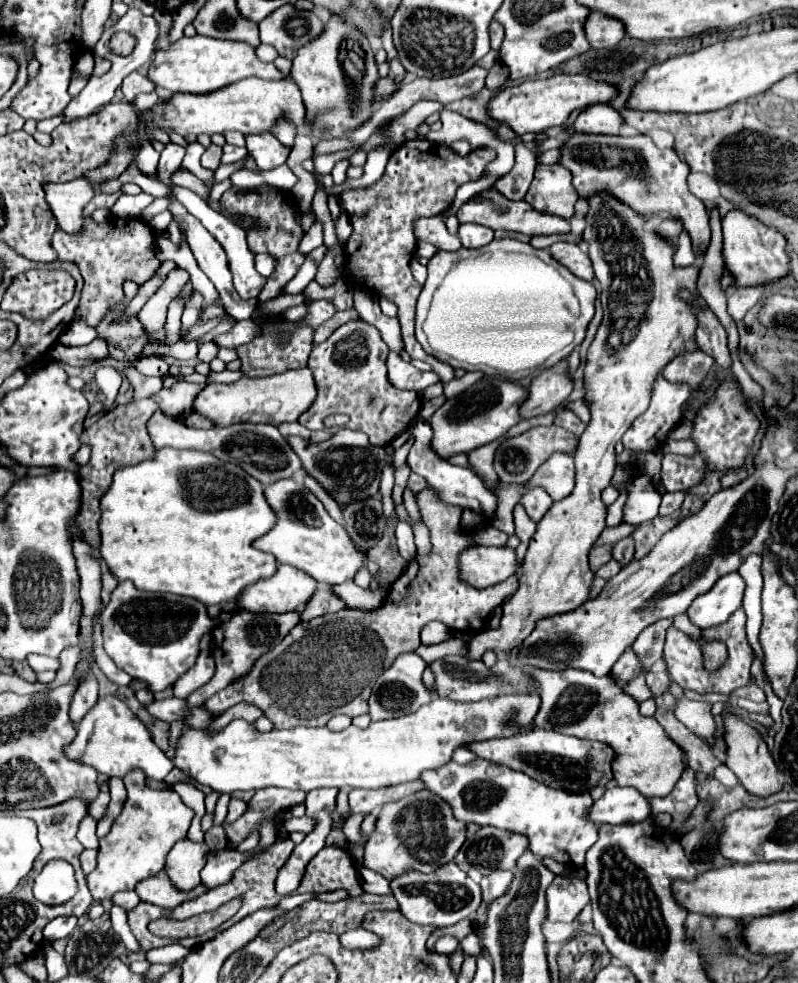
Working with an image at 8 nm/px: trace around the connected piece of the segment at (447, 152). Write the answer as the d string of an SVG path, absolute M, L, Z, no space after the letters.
M405 140L391 154L387 172L379 182L369 188L343 192L343 206L349 212L349 220L353 224L353 234L345 244L345 260L351 272L351 280L367 286L377 296L387 296L399 306L399 324L407 354L413 360L431 364L433 372L441 380L453 380L453 368L425 354L413 334L415 304L421 292L421 284L415 282L409 268L417 246L415 222L421 216L443 214L451 206L457 188L465 182L477 180L483 174L485 164L493 158L495 150L491 148L477 148L471 150L467 156L459 156L445 144L437 146L429 140Z

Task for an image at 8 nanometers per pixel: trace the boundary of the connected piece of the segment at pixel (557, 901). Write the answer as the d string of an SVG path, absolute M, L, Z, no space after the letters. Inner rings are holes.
M555 876L547 888L547 918L551 922L573 922L589 902L585 880Z

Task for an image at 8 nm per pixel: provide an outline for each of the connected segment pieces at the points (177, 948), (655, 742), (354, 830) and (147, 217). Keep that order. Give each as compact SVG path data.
M179 942L167 944L167 946L159 946L147 952L147 960L151 964L173 964L177 960L183 960L187 956L187 948L183 948Z
M567 668L561 672L531 670L535 684L541 690L541 708L535 716L535 726L543 730L563 732L567 736L597 740L613 748L613 778L617 786L631 786L647 798L669 796L677 780L683 776L683 750L663 732L655 718L639 714L639 704L611 678L597 678L591 672Z
M351 814L347 818L347 824L343 828L343 834L347 836L349 842L359 842L359 844L365 844L367 842L367 838L363 838L361 836L361 830L359 830L359 824L363 822L363 818L365 818L365 814Z
M166 197L155 198L154 201L146 207L140 214L139 219L149 222L154 216L168 209L169 200Z

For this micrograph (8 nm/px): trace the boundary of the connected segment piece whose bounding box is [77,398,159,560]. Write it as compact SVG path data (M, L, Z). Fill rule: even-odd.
M151 398L135 400L131 404L123 404L123 406L117 406L117 408L109 410L91 428L87 428L83 432L83 444L91 446L91 455L87 464L81 466L77 474L79 484L81 484L81 508L79 508L77 522L79 522L81 530L83 530L85 540L93 546L93 554L95 554L97 560L101 560L99 550L97 550L99 548L97 522L99 522L99 516L101 516L99 498L111 486L111 476L114 475L116 470L122 466L135 465L141 460L147 460L147 458L154 456L155 446L153 446L153 442L151 442L151 438L147 434L145 422L153 416L153 412L157 408L159 408L157 402L151 400Z

